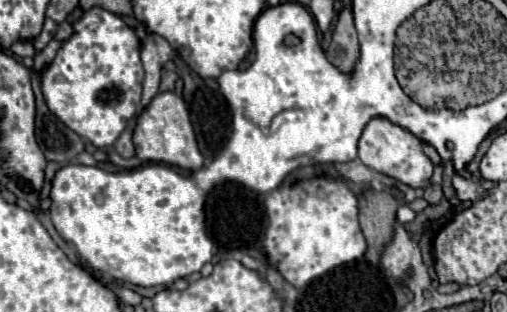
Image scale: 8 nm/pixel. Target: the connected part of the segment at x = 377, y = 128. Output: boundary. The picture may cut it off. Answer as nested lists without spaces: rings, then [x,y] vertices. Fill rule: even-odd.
[[[375,117],[367,123],[363,129],[363,135],[359,139],[359,159],[377,173],[383,173],[387,177],[393,177],[409,187],[427,187],[431,183],[433,175],[433,163],[423,153],[423,143],[407,129],[393,125],[391,121],[383,117]]]

